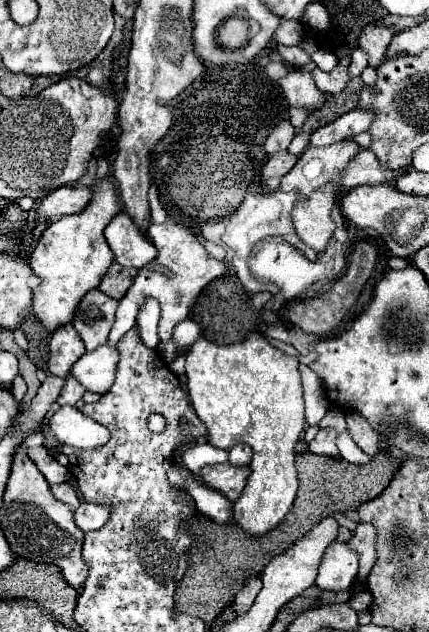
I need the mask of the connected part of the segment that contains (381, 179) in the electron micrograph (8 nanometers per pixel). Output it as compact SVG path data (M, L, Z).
M360 150L336 180L342 188L356 188L362 184L386 184L396 180L404 172L406 170L382 170L378 166L378 158L374 158L374 152Z

